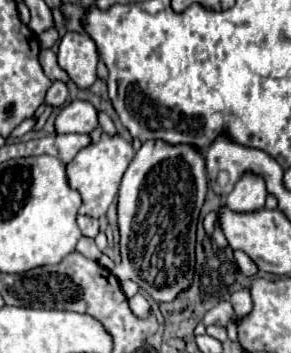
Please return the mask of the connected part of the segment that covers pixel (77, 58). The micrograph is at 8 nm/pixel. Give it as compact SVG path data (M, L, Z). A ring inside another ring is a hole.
M67 32L59 40L59 66L79 88L89 88L97 80L97 46L85 32Z

